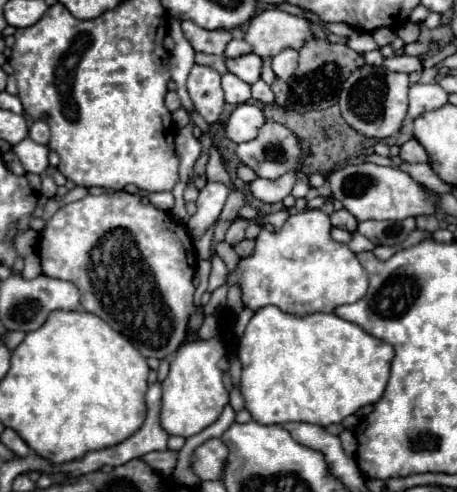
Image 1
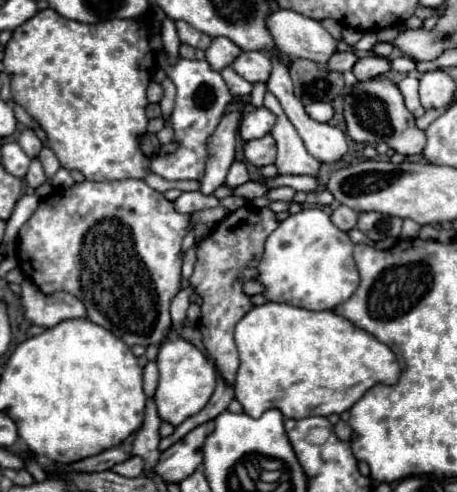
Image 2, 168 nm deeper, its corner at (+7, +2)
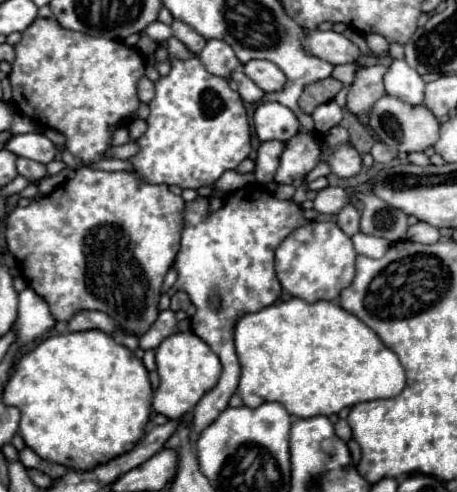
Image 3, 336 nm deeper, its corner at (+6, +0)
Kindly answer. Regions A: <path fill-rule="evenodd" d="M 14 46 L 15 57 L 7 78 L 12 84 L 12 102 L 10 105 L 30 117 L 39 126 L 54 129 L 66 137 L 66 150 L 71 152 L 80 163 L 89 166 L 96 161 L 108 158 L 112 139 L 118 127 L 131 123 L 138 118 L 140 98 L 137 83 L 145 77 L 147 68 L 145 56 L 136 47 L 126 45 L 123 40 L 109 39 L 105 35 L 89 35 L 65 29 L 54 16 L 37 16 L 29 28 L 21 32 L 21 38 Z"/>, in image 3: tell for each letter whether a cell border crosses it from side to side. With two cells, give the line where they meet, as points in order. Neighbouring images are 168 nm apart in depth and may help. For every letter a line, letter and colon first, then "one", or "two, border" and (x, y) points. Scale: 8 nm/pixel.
A: one

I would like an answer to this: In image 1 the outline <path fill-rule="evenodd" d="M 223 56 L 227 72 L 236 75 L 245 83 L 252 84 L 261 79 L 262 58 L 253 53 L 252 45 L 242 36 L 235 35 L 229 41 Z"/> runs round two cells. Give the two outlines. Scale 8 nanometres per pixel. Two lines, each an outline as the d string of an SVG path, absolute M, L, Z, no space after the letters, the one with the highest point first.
M235 35L235 37L229 41L223 56L225 56L225 58L235 58L250 54L252 52L252 45L248 44L248 42L244 40L242 36Z
M253 52L241 57L225 58L227 72L236 75L245 83L252 84L261 79L262 58Z

